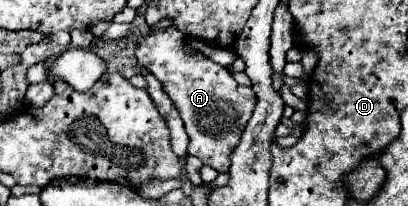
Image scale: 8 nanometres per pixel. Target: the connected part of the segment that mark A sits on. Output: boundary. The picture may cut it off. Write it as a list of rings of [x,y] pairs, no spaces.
[[[175,27],[151,29],[149,35],[137,45],[135,55],[137,61],[163,83],[167,95],[179,109],[189,135],[187,151],[199,157],[203,165],[209,165],[219,173],[227,173],[229,155],[241,139],[241,133],[255,109],[257,97],[251,85],[239,85],[223,65],[199,51],[189,53],[185,45],[187,41]]]

